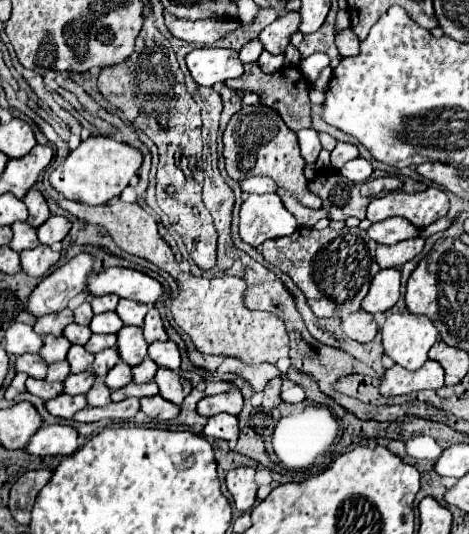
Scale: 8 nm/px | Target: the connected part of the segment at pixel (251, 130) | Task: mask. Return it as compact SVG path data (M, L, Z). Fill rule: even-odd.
M257 103L237 111L223 131L223 157L225 171L231 179L241 181L251 175L267 175L277 183L277 187L293 193L305 207L321 209L321 199L307 189L307 179L303 175L305 161L299 153L297 135L281 121L273 109Z

